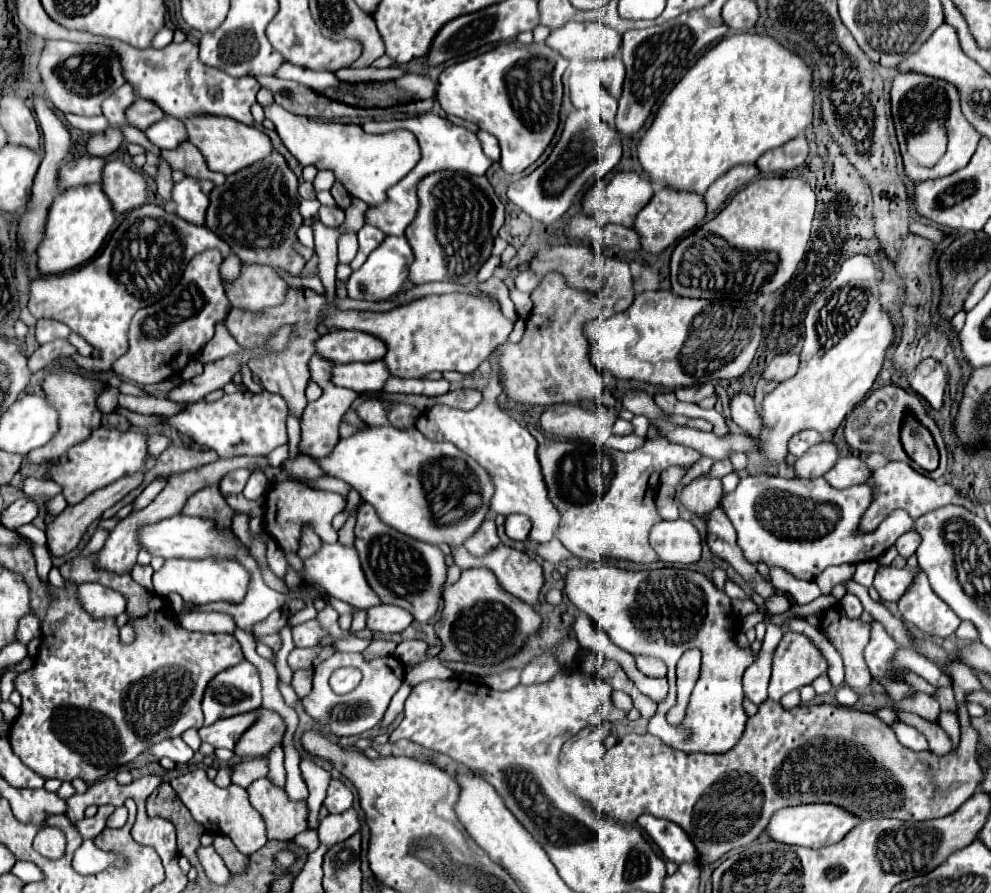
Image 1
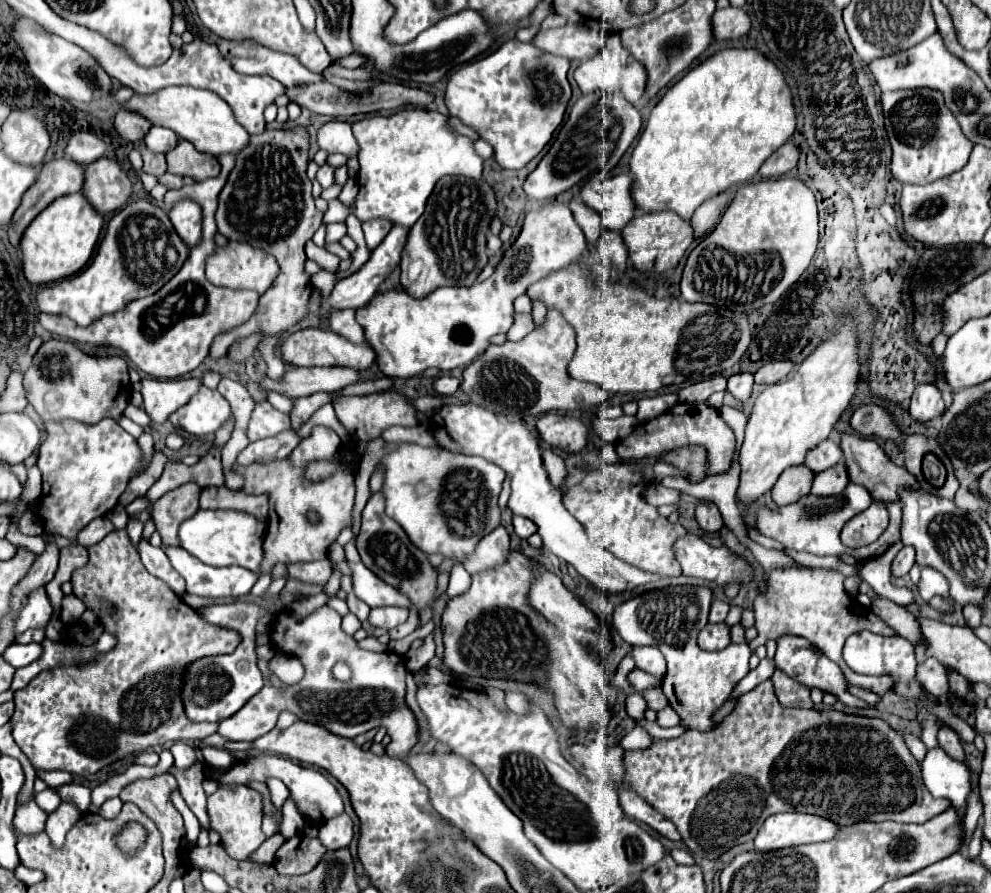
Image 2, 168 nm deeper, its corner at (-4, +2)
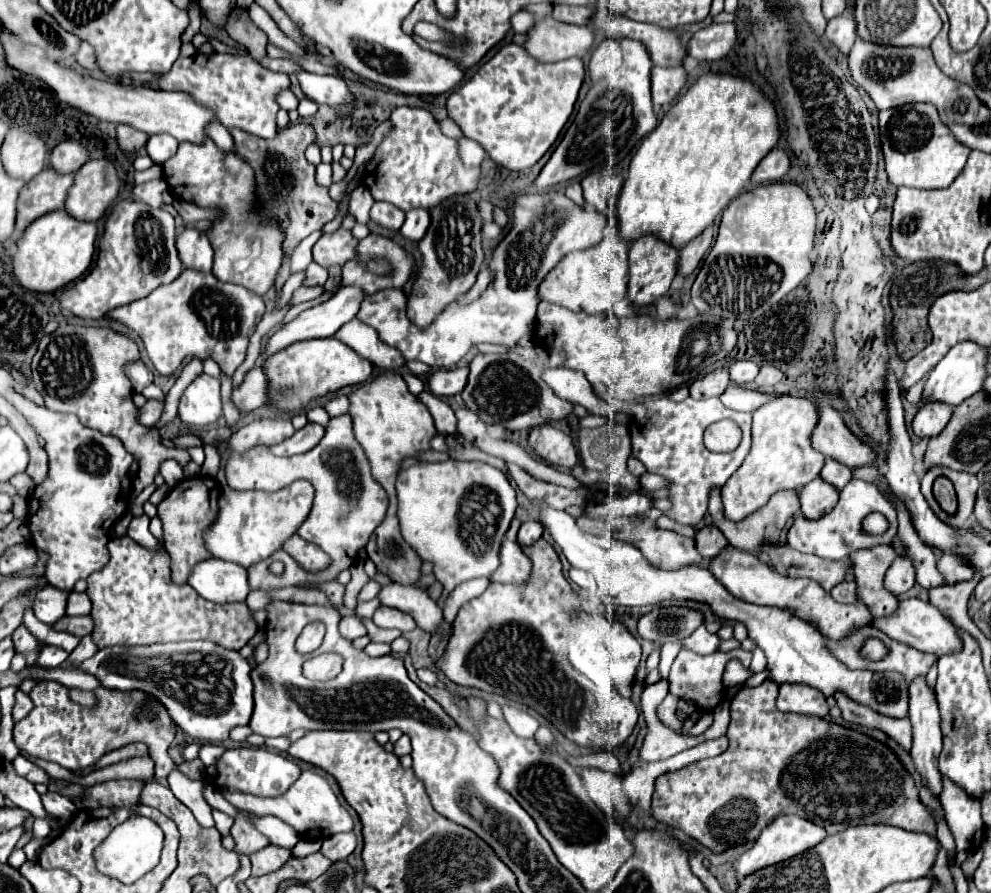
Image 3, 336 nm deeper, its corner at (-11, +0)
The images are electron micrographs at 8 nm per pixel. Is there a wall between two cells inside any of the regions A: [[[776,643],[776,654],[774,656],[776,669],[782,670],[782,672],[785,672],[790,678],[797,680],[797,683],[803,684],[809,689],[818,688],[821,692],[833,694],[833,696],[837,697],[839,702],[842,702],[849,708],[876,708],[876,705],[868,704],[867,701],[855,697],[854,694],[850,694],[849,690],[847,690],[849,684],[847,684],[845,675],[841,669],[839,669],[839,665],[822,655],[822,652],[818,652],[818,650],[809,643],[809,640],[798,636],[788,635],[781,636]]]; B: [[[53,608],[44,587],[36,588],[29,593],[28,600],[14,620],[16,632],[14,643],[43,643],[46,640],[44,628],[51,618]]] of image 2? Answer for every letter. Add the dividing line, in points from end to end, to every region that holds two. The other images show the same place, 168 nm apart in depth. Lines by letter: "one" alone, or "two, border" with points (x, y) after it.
A: one
B: two, border (43, 629), (30, 628), (16, 635)

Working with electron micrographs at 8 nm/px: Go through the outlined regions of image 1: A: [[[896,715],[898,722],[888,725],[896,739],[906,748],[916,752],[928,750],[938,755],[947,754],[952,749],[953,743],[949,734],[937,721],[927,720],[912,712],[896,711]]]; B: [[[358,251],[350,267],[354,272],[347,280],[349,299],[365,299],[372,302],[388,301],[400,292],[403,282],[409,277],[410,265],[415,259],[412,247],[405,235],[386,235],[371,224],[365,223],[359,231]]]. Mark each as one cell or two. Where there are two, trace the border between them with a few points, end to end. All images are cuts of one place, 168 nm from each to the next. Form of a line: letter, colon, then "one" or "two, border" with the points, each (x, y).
A: two, border (898, 721), (904, 721), (912, 725), (926, 740), (929, 750)
B: two, border (386, 235), (360, 268), (354, 271)

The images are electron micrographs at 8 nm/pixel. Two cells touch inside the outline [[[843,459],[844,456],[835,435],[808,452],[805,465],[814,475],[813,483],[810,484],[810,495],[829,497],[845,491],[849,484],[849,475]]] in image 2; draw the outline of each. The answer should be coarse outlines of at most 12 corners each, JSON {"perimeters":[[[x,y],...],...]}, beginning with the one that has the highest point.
{"perimeters":[[[833,435],[808,452],[805,465],[815,475],[836,467],[842,456]],[[842,460],[814,475],[810,495],[837,496],[849,484]]]}

